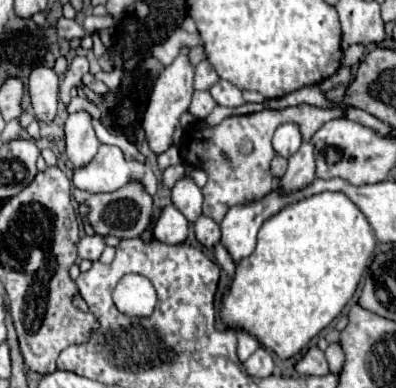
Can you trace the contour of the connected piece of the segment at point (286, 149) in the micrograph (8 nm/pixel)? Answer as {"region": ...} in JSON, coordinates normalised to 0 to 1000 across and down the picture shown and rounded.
{"region":[[[720,317],[710,322],[699,338],[694,338],[694,353],[689,353],[689,384],[699,399],[720,399],[720,405],[735,405],[750,379],[760,374],[760,343],[755,343],[755,327],[740,322],[740,317]]]}

